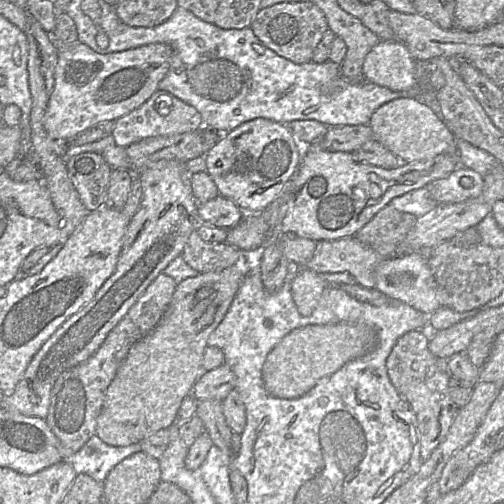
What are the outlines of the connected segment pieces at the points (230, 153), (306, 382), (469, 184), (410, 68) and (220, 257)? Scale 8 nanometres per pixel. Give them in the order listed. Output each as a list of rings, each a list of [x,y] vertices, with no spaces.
[[[266,118],[246,121],[228,133],[204,154],[206,172],[215,182],[219,195],[232,200],[244,212],[260,212],[282,192],[284,185],[295,175],[303,158],[304,145],[286,124]]]
[[[363,322],[308,325],[293,329],[267,355],[262,368],[264,386],[277,398],[302,397],[322,378],[332,375],[349,361],[368,355],[378,345],[377,330]]]
[[[458,165],[447,177],[425,186],[438,203],[457,203],[478,197],[483,189],[484,177],[473,169]]]
[[[380,40],[365,57],[363,75],[379,86],[410,92],[417,87],[417,66],[403,43]]]
[[[193,231],[181,253],[185,262],[199,273],[221,271],[234,265],[245,252],[226,242],[205,242]]]

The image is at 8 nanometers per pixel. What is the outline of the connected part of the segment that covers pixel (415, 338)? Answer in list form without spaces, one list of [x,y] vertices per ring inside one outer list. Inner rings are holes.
[[[429,328],[407,332],[397,340],[386,361],[391,383],[415,413],[422,461],[445,439],[459,411],[449,393],[451,375],[447,359],[436,358],[428,349],[428,339],[433,332]]]

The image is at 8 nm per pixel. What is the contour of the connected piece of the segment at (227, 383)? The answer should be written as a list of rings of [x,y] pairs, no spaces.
[[[227,365],[210,370],[196,381],[192,396],[196,401],[223,400],[235,389],[235,375]]]

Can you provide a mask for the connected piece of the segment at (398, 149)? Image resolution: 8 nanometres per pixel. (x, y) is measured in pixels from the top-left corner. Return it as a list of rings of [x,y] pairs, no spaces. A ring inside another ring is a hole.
[[[403,96],[381,105],[368,125],[374,139],[394,153],[402,162],[432,159],[444,153],[456,153],[457,142],[443,120],[416,96]]]

